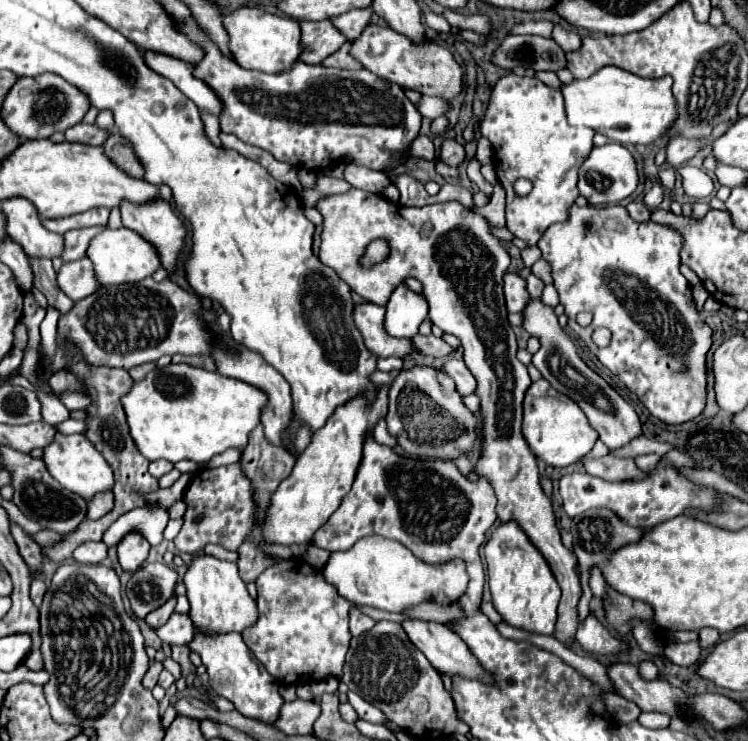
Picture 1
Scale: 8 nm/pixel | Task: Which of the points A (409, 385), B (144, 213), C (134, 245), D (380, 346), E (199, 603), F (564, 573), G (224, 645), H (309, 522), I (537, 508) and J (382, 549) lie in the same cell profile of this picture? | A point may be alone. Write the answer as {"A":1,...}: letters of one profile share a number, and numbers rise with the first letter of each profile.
{"A":1,"B":2,"C":3,"D":4,"E":5,"F":6,"G":7,"H":8,"I":6,"J":9}

